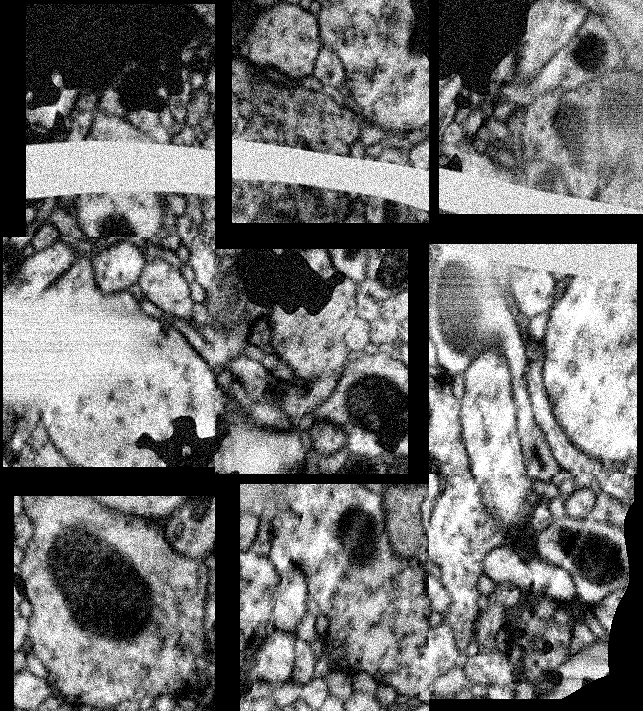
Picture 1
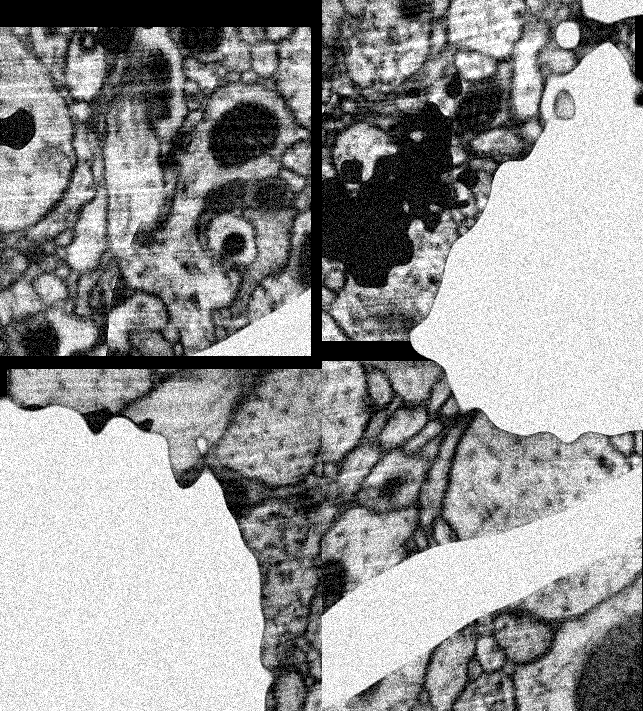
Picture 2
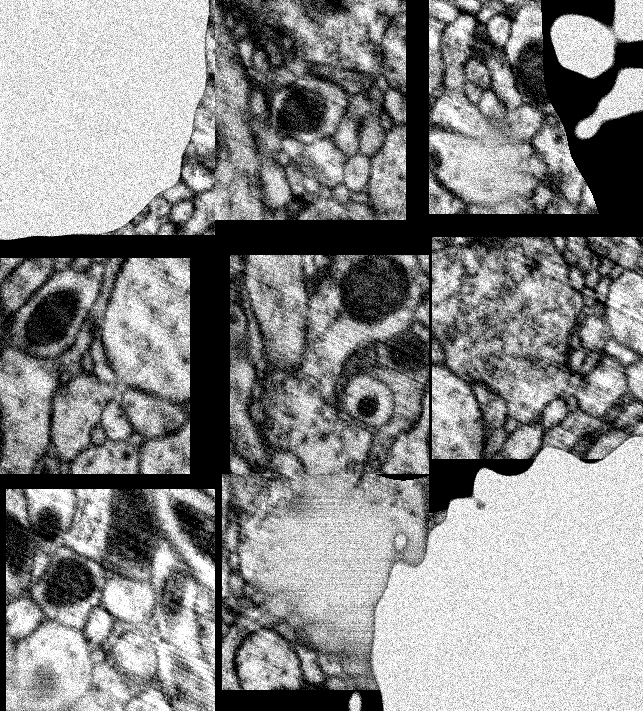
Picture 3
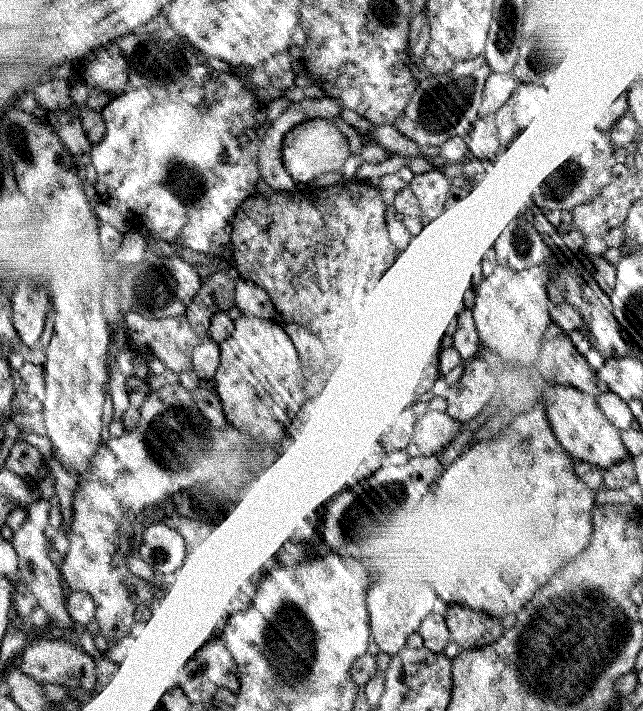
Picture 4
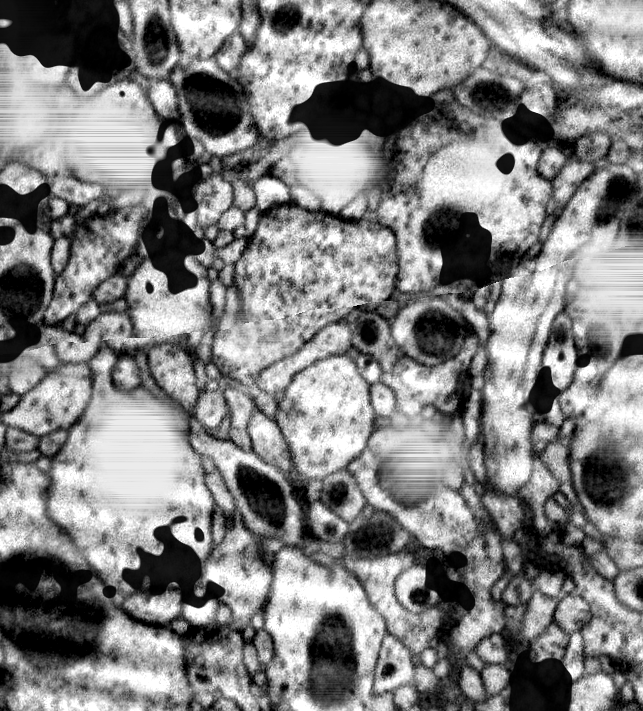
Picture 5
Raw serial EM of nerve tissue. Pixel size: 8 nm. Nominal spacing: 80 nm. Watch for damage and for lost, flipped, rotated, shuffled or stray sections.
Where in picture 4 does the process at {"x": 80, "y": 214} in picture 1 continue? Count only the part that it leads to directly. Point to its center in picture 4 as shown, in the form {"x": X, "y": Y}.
{"x": 510, "y": 313}

